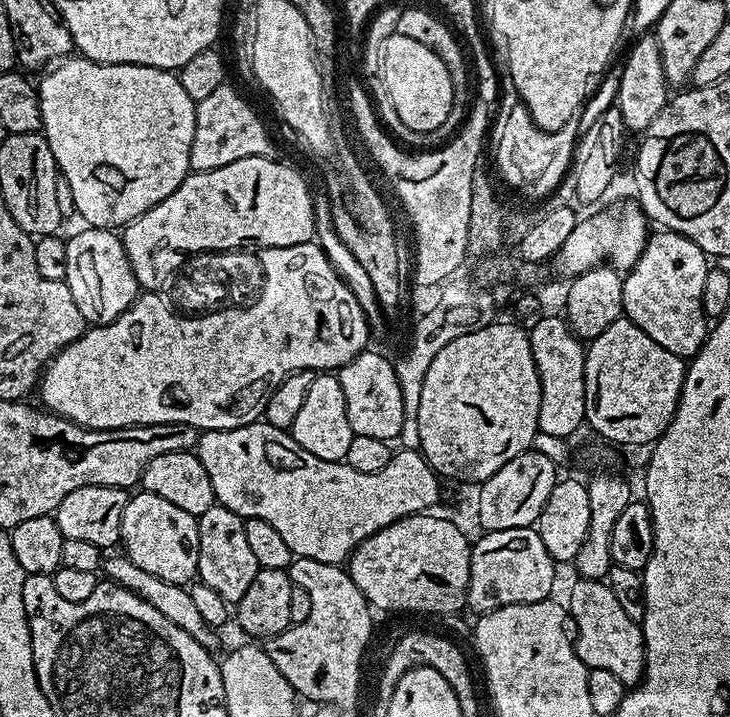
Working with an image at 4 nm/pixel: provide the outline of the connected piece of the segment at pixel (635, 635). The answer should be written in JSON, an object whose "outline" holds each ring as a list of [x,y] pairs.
{"outline":[[[577,579],[577,584],[568,592],[566,607],[570,613],[571,623],[574,625],[574,643],[578,658],[587,668],[610,670],[614,678],[618,678],[625,686],[635,686],[644,677],[644,629],[634,618],[630,618],[622,610],[621,603],[614,598],[611,587],[604,580]]]}

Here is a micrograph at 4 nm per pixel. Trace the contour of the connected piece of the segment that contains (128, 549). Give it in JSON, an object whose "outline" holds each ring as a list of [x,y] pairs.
{"outline":[[[140,490],[128,497],[126,514],[122,514],[120,544],[135,566],[141,567],[155,578],[160,578],[162,582],[184,586],[196,576],[198,566],[196,522],[197,517],[166,502],[166,498],[158,498],[158,494]]]}

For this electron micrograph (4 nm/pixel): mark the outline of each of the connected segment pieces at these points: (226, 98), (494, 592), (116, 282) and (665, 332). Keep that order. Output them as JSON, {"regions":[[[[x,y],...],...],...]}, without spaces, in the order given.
{"regions":[[[[231,83],[218,86],[214,94],[196,101],[194,142],[190,146],[191,171],[218,170],[218,166],[230,166],[230,162],[238,162],[238,158],[276,155],[259,114],[231,88]]],[[[535,527],[515,528],[514,530],[498,530],[484,532],[481,540],[471,545],[470,574],[467,607],[473,608],[476,614],[493,612],[502,606],[514,606],[526,602],[547,600],[553,595],[552,583],[556,580],[557,561],[550,558],[546,546],[542,546],[542,538]]],[[[81,227],[81,232],[76,232],[66,240],[66,278],[70,294],[74,294],[74,303],[78,310],[82,310],[82,318],[92,326],[114,322],[129,306],[141,295],[140,283],[134,278],[130,258],[126,258],[124,241],[115,231],[107,228]]],[[[656,230],[651,233],[634,267],[627,269],[622,286],[622,306],[624,316],[638,330],[646,330],[658,346],[666,346],[670,354],[681,358],[691,358],[700,351],[700,347],[708,341],[710,331],[710,319],[704,313],[702,304],[702,290],[706,283],[707,272],[710,269],[709,257],[690,238],[686,238],[677,232]]]]}

